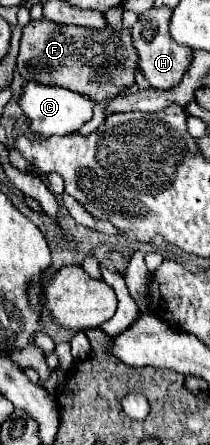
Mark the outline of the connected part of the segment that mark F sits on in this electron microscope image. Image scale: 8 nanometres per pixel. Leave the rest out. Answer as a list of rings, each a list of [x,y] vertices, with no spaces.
[[[40,19],[30,21],[22,31],[18,73],[24,77],[26,83],[34,81],[40,85],[58,85],[76,93],[86,93],[94,101],[104,101],[114,99],[124,89],[134,85],[136,67],[138,55],[126,29],[118,33],[110,27],[90,31]]]

